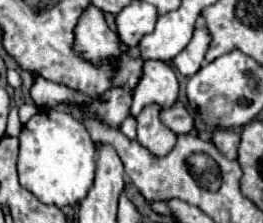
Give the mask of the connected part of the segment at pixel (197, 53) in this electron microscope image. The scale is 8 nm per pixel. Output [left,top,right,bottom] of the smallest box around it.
[172,27,210,77]

